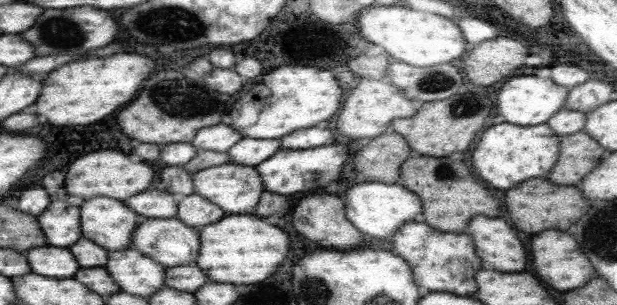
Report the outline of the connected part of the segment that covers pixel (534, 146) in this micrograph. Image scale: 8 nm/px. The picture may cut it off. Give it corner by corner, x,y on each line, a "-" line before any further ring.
498,123
488,127
482,137
479,137
478,145
472,151
472,167
492,187
512,189
530,177
546,177
550,169
556,166
560,143
560,136
548,124
519,126

